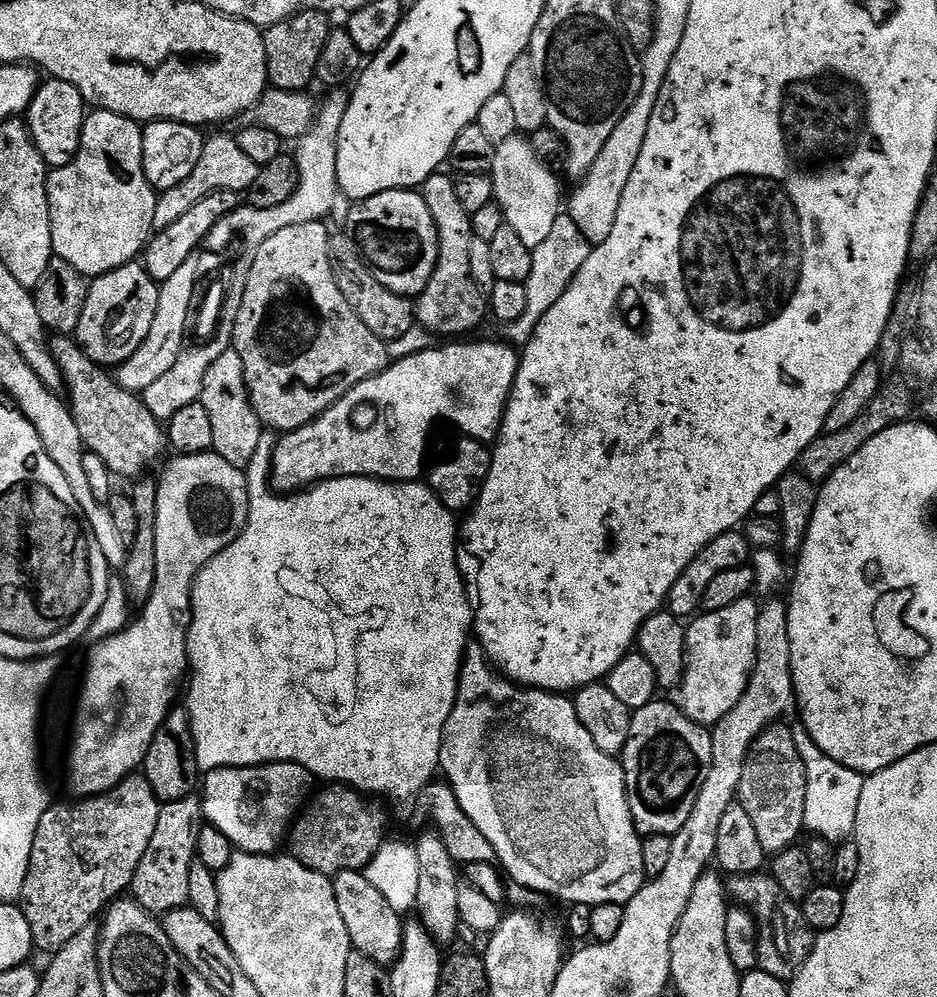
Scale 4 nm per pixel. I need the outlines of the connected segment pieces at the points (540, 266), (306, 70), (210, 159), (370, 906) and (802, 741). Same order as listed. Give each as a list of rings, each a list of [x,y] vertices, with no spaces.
[[[562,214],[557,218],[546,242],[542,242],[542,246],[532,249],[532,273],[526,282],[528,286],[526,314],[522,314],[522,318],[518,318],[518,322],[507,325],[506,328],[509,336],[507,339],[513,345],[527,344],[528,339],[534,334],[542,314],[546,314],[546,310],[550,310],[550,306],[554,306],[554,302],[558,302],[558,298],[562,298],[562,294],[566,294],[566,290],[570,286],[570,282],[574,282],[578,270],[582,270],[582,266],[586,266],[586,258],[590,258],[592,249],[593,245],[589,244],[588,239],[582,234],[582,230],[578,230],[578,226],[574,226],[571,216]]]
[[[301,10],[296,13],[295,16],[286,18],[282,22],[270,25],[269,28],[264,32],[264,45],[266,46],[266,66],[268,67],[268,82],[271,87],[277,88],[278,90],[284,90],[286,92],[303,92],[309,86],[308,83],[313,83],[316,80],[316,67],[318,66],[318,54],[322,54],[322,46],[326,46],[326,38],[330,31],[330,25],[328,25],[329,17],[323,12],[309,12],[307,10]]]
[[[235,135],[211,136],[204,141],[202,158],[198,158],[198,166],[189,176],[178,182],[174,190],[166,190],[159,193],[154,206],[154,229],[156,232],[166,230],[166,226],[171,226],[182,218],[182,214],[187,214],[190,206],[198,206],[202,198],[206,198],[215,192],[238,192],[247,193],[250,186],[254,186],[254,178],[258,178],[260,165],[255,164],[242,150],[239,149]]]
[[[342,871],[332,881],[335,901],[353,949],[379,964],[388,966],[395,963],[400,955],[401,930],[404,925],[401,915],[389,908],[386,898],[370,885],[361,871]]]
[[[803,730],[793,731],[794,746],[798,746],[798,754],[802,758],[802,766],[806,770],[806,810],[804,826],[812,836],[820,836],[833,846],[847,841],[855,833],[858,818],[858,798],[862,798],[862,786],[865,777],[861,773],[850,770],[834,758],[827,756]]]

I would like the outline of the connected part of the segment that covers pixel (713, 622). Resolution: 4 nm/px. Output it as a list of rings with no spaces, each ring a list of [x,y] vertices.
[[[752,598],[739,600],[734,606],[726,606],[726,610],[704,612],[687,625],[686,662],[678,689],[678,707],[696,724],[716,725],[738,706],[738,698],[746,690],[758,646],[760,604],[754,601]]]

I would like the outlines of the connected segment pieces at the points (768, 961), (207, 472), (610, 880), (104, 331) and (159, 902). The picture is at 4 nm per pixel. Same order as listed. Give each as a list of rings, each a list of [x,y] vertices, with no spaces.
[[[767,875],[733,876],[727,881],[726,892],[739,907],[751,912],[756,922],[756,958],[759,971],[774,974],[774,978],[791,981],[796,971],[812,953],[814,933],[802,918],[797,901],[788,900],[782,890]]]
[[[214,451],[203,452],[202,454],[194,454],[193,456],[182,456],[177,455],[176,460],[172,460],[168,464],[168,469],[165,470],[161,476],[158,476],[158,483],[156,485],[156,489],[158,490],[158,514],[156,515],[156,541],[154,542],[154,558],[158,562],[158,567],[156,569],[156,573],[154,574],[154,586],[152,587],[152,593],[150,594],[150,598],[142,605],[139,609],[140,617],[137,618],[136,621],[133,622],[132,625],[129,623],[127,626],[121,627],[119,631],[117,631],[116,635],[108,636],[105,640],[97,640],[95,643],[91,645],[92,649],[88,652],[88,661],[84,664],[84,681],[80,684],[80,693],[76,696],[76,701],[72,704],[72,709],[69,710],[68,713],[64,716],[64,721],[60,724],[60,733],[57,734],[56,740],[60,743],[60,768],[64,771],[64,784],[69,788],[70,791],[73,792],[73,797],[76,798],[87,798],[89,796],[100,796],[103,792],[109,792],[114,786],[118,784],[118,782],[122,782],[127,778],[127,776],[133,775],[137,771],[138,765],[141,763],[142,757],[146,751],[146,749],[153,743],[152,740],[152,731],[155,730],[156,727],[159,726],[160,723],[164,720],[164,715],[168,712],[168,707],[172,704],[172,691],[176,688],[176,679],[180,676],[180,668],[182,672],[182,665],[186,660],[186,629],[188,626],[188,621],[190,619],[190,611],[192,607],[192,584],[196,580],[196,575],[199,574],[200,571],[204,569],[206,566],[206,562],[210,562],[210,558],[214,558],[218,554],[222,554],[222,550],[226,550],[230,547],[232,543],[235,542],[236,539],[242,534],[242,530],[248,524],[248,478],[245,472],[245,469],[235,468],[234,466],[230,466],[230,462],[225,462],[223,458],[218,458],[218,454]]]
[[[476,642],[469,643],[464,649],[464,663],[460,665],[460,684],[456,690],[456,701],[444,727],[439,771],[442,776],[444,772],[443,779],[452,788],[454,798],[458,800],[458,806],[461,807],[466,818],[470,818],[470,822],[478,828],[482,838],[486,838],[486,842],[494,846],[499,867],[509,877],[512,875],[511,879],[515,883],[539,892],[545,897],[557,896],[558,899],[565,900],[565,905],[568,906],[578,903],[595,906],[598,904],[629,904],[634,894],[638,894],[638,890],[646,882],[642,866],[644,840],[636,831],[636,823],[630,814],[628,795],[624,785],[623,763],[617,757],[607,756],[602,750],[598,750],[598,746],[594,746],[594,738],[590,738],[586,726],[578,722],[575,705],[567,695],[543,692],[540,688],[517,686],[512,681],[504,679],[492,667],[488,657],[484,654],[483,647]]]
[[[140,262],[118,266],[118,270],[95,277],[88,285],[86,306],[74,333],[76,343],[95,364],[119,366],[126,363],[138,346],[146,342],[150,326],[154,326],[154,314],[158,314],[159,297],[160,284],[150,278]]]
[[[189,794],[181,800],[167,801],[158,814],[158,826],[154,826],[154,834],[150,837],[150,846],[146,846],[146,854],[142,854],[142,862],[138,862],[138,870],[132,879],[131,899],[137,900],[146,911],[162,918],[188,904],[190,894],[190,866],[196,859],[196,835],[202,826],[202,804],[195,795]]]

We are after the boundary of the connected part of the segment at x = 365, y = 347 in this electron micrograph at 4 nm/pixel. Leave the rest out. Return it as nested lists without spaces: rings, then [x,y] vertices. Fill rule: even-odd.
[[[315,220],[302,226],[286,226],[266,238],[250,266],[246,290],[234,318],[236,325],[232,328],[230,344],[238,358],[242,358],[248,401],[265,429],[272,431],[273,428],[276,434],[293,432],[318,419],[351,388],[384,371],[390,363],[387,343],[360,321],[342,290],[338,290],[328,258],[330,231],[327,227],[327,223]]]

